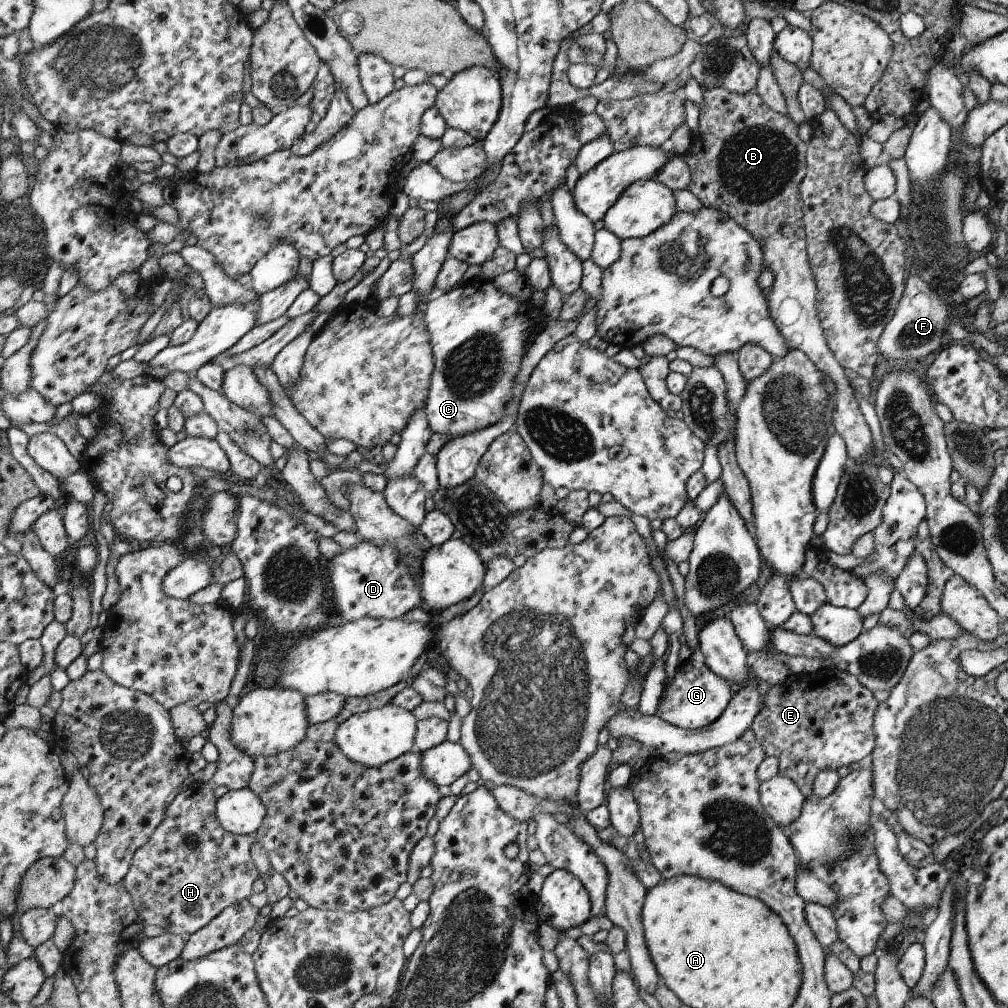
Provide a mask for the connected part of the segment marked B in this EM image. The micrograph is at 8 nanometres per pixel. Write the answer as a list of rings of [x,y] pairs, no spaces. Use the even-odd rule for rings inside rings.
[[[706,86],[703,92],[703,103],[699,108],[699,121],[693,143],[685,152],[684,160],[689,165],[693,178],[687,189],[707,207],[721,210],[728,217],[743,226],[756,242],[761,244],[763,250],[763,266],[773,272],[774,282],[770,287],[767,298],[769,313],[774,324],[779,328],[782,336],[791,351],[796,349],[806,353],[819,371],[825,372],[830,377],[830,382],[835,382],[836,402],[832,400],[833,421],[837,433],[844,439],[847,446],[847,455],[850,461],[859,463],[866,460],[866,455],[873,447],[872,435],[860,406],[854,397],[854,390],[850,386],[842,365],[832,354],[831,347],[827,345],[824,331],[816,316],[817,284],[812,275],[809,256],[806,250],[805,222],[803,221],[803,202],[799,191],[801,180],[807,173],[807,144],[798,136],[799,126],[788,114],[780,115],[772,110],[755,92],[755,90],[741,95],[728,92],[720,87]]]

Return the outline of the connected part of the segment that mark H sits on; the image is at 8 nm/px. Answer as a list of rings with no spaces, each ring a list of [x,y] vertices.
[[[222,701],[215,708],[217,717],[205,732],[207,740],[219,751],[217,769],[207,783],[195,782],[184,792],[178,793],[166,813],[166,824],[154,833],[154,840],[133,856],[134,872],[125,876],[122,884],[133,897],[133,905],[145,925],[156,924],[165,932],[184,936],[193,935],[216,919],[225,908],[249,899],[252,884],[258,878],[257,865],[250,858],[250,846],[256,836],[229,833],[214,814],[214,789],[228,786],[230,790],[249,786],[255,764],[254,758],[238,750],[231,743],[230,727],[233,710]]]

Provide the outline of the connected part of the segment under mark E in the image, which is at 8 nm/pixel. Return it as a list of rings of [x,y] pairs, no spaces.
[[[832,670],[832,674],[826,674],[824,678],[820,674],[822,672],[809,677],[791,673],[780,684],[770,685],[763,708],[755,716],[751,726],[767,756],[779,760],[779,774],[793,780],[806,798],[812,796],[814,779],[821,770],[836,771],[841,766],[854,764],[868,756],[875,747],[873,716],[879,702],[874,693],[847,672]]]

